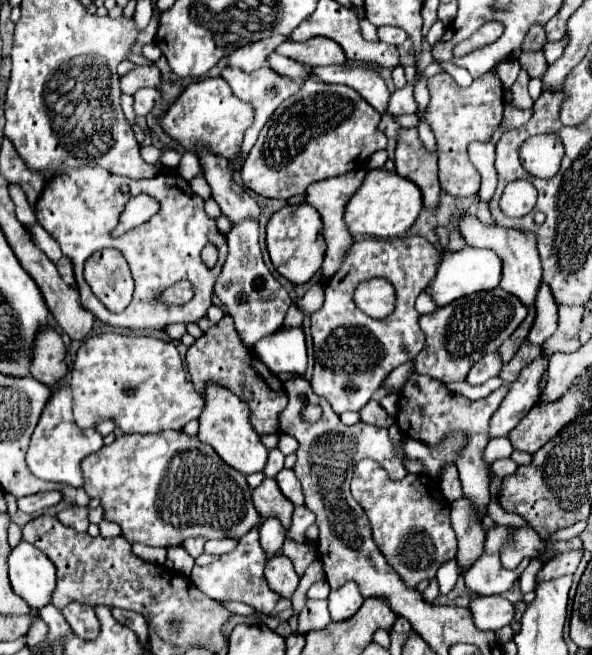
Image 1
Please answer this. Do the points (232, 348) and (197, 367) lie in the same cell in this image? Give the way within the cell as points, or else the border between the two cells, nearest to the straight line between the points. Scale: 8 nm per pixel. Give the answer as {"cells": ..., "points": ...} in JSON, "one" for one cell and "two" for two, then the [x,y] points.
{"cells":"one","points":[[212,350]]}

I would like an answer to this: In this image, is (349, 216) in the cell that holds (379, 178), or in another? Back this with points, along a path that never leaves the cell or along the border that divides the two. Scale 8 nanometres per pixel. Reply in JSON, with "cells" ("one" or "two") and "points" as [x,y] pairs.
{"cells":"one","points":[[370,185]]}

